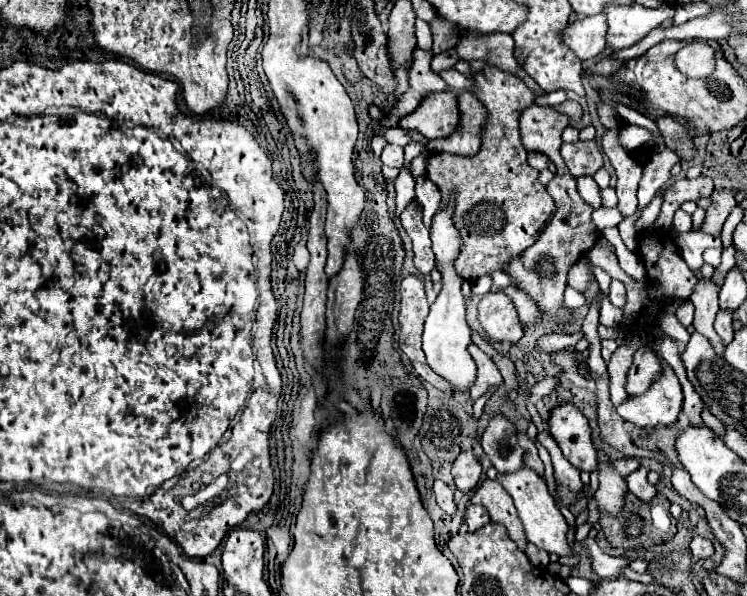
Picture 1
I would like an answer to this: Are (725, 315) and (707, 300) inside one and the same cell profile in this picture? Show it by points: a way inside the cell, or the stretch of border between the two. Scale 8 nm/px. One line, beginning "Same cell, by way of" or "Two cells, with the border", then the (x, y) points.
Two cells, with the border (720, 308), (716, 315), (714, 327), (717, 331), (717, 334), (719, 334), (719, 336), (723, 339), (723, 342), (726, 345)

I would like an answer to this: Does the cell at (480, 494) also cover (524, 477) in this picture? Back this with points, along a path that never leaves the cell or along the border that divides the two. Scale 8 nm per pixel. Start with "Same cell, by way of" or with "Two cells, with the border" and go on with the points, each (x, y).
Two cells, with the border (498, 479), (513, 499), (528, 543)

